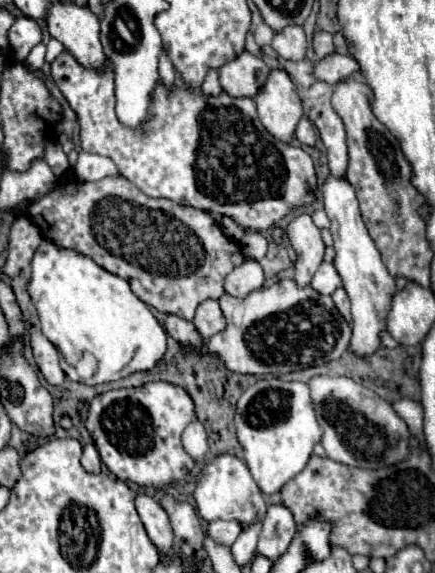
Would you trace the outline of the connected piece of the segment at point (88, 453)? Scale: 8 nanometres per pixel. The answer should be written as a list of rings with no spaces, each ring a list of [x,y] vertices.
[[[87,444],[87,446],[83,448],[83,458],[81,458],[81,464],[83,464],[83,468],[85,468],[87,472],[93,472],[93,474],[101,472],[99,452],[95,450],[95,446],[93,446],[93,444]]]

